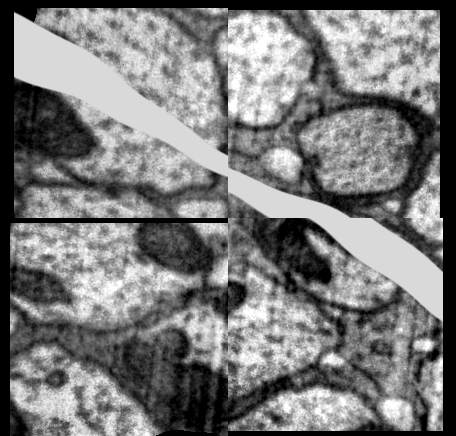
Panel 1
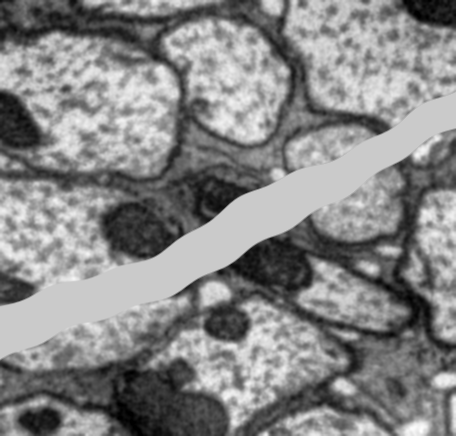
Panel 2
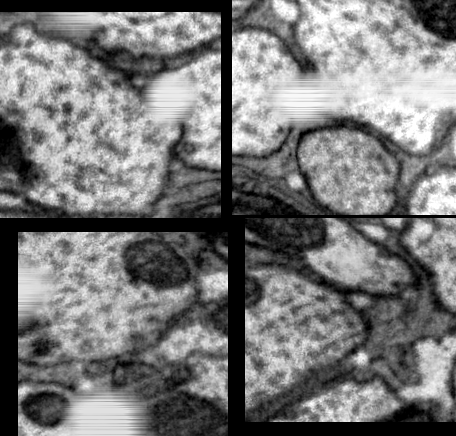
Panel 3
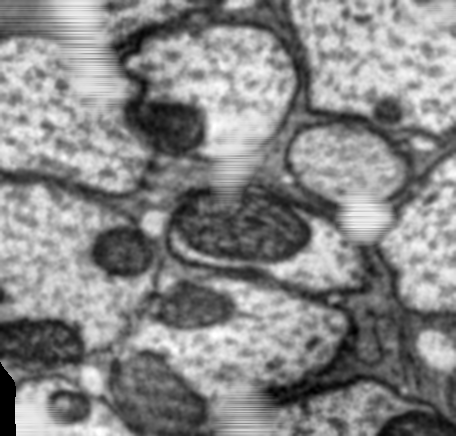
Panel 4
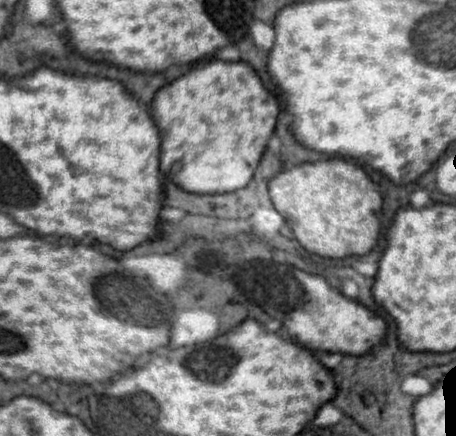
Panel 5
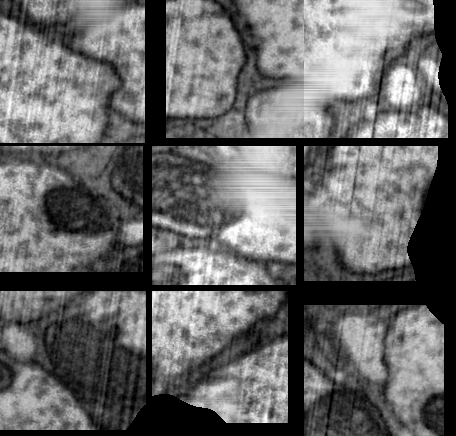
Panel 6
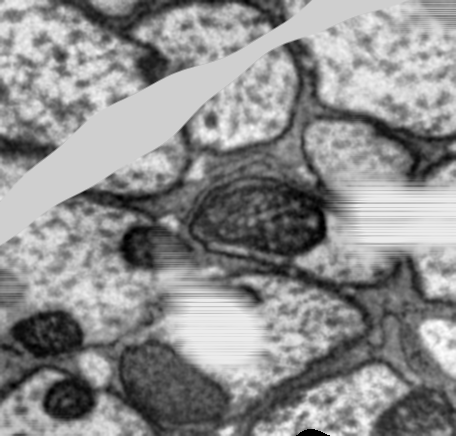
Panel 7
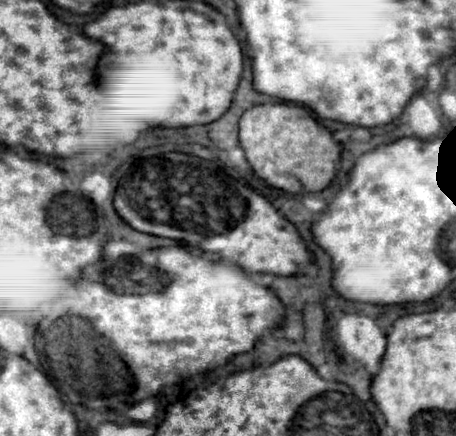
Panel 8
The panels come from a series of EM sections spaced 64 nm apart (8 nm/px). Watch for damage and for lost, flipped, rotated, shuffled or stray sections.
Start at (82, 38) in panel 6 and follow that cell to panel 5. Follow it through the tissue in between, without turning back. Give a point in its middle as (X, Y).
(221, 121)

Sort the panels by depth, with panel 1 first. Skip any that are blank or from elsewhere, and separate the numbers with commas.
1, 5, 2, 3, 6, 7, 8, 4

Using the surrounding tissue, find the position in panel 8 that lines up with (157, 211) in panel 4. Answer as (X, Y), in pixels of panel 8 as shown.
(97, 174)

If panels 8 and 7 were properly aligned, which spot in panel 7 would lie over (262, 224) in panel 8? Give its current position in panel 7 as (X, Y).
(331, 237)

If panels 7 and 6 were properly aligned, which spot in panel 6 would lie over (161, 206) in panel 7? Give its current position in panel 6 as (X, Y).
(69, 159)

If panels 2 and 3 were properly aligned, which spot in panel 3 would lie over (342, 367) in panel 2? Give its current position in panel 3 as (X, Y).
(366, 340)

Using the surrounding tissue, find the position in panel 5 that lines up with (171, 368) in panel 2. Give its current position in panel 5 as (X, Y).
(132, 395)

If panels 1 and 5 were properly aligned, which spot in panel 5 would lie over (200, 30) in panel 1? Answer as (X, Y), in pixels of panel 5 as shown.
(149, 93)

